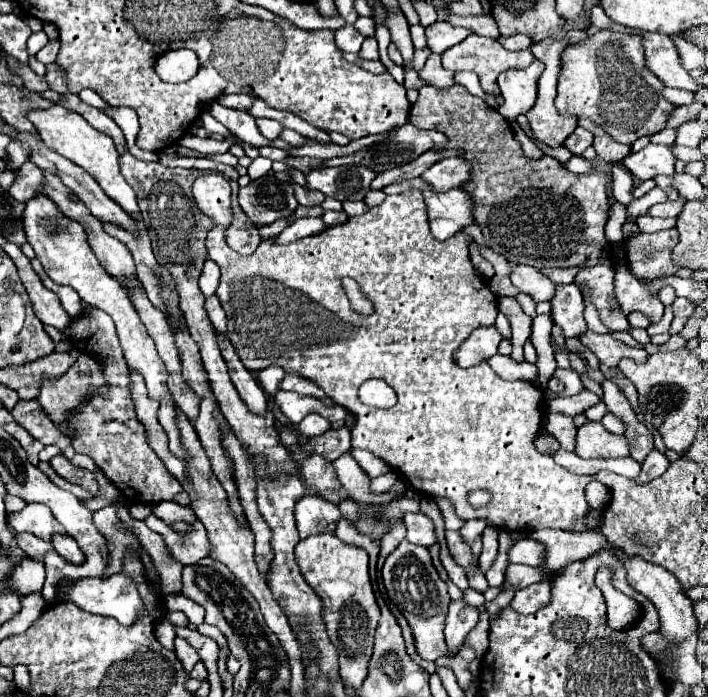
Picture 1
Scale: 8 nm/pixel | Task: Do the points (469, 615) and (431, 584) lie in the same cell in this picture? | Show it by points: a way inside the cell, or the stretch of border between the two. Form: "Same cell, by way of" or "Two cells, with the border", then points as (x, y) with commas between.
Two cells, with the border (447, 656), (448, 647), (445, 641), (443, 629), (451, 601)

